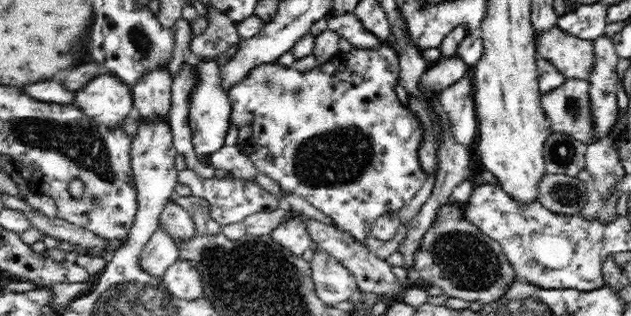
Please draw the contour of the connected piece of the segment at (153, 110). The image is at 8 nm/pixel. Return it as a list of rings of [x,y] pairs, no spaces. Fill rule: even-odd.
[[[159,65],[131,85],[133,105],[143,120],[151,117],[169,118],[173,77],[167,65]]]

